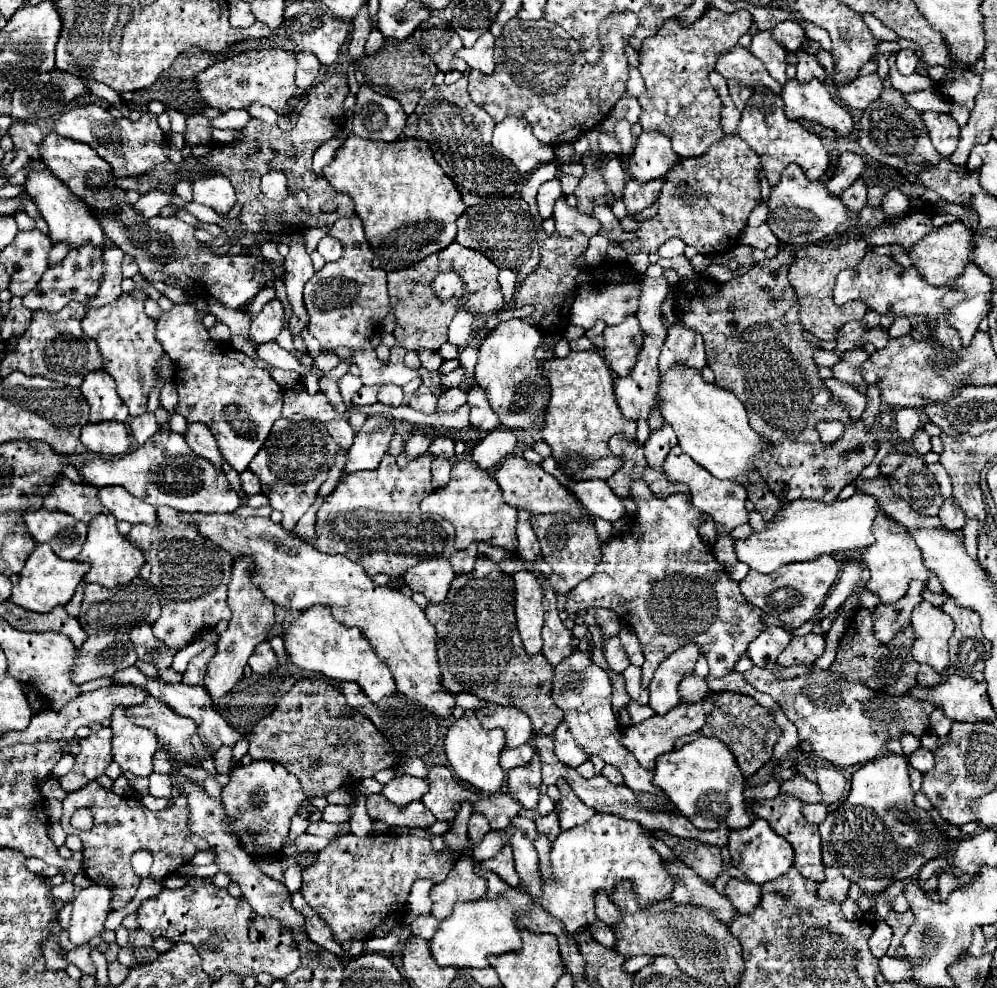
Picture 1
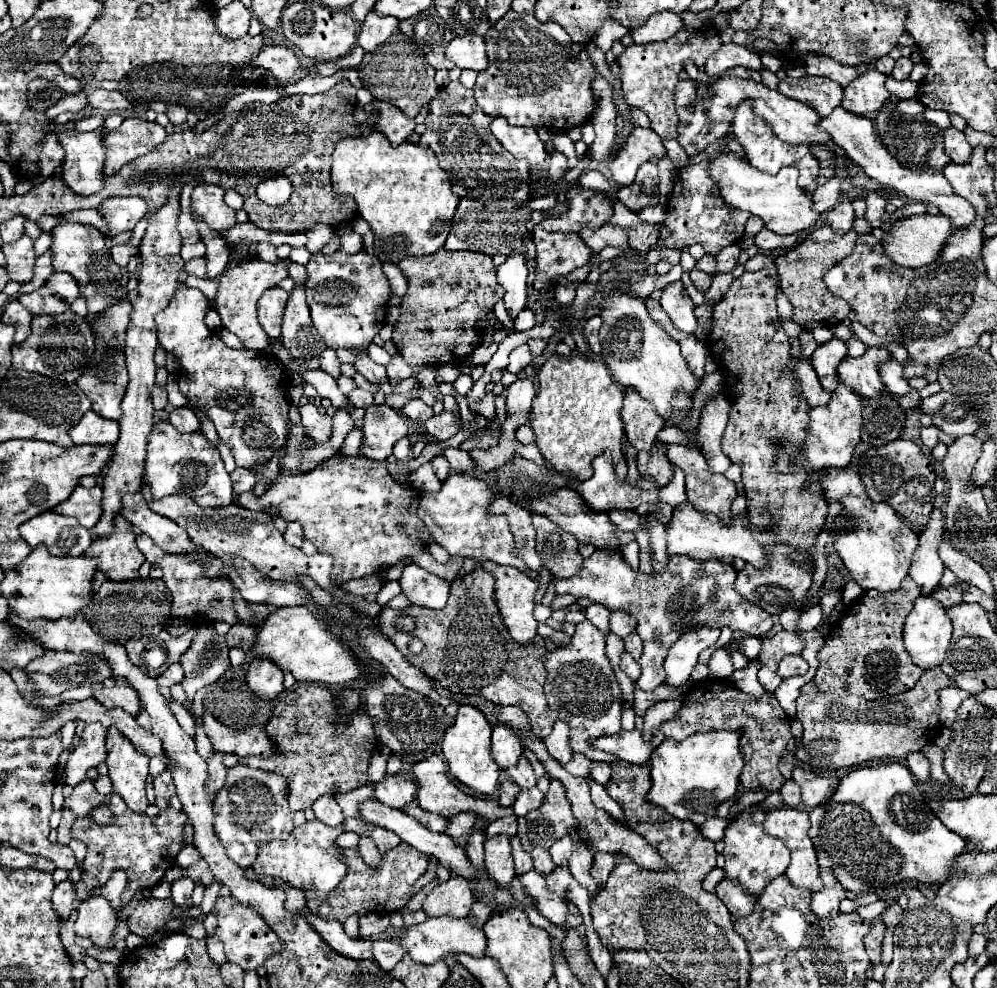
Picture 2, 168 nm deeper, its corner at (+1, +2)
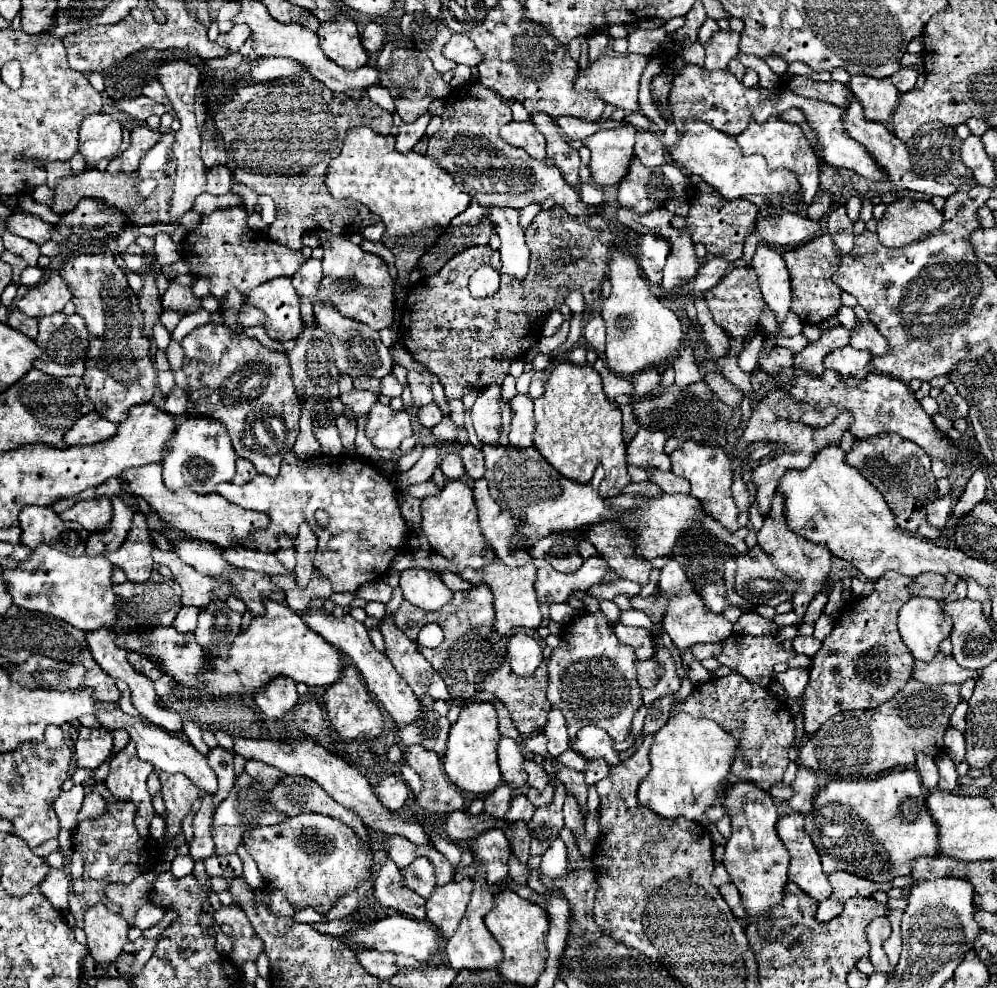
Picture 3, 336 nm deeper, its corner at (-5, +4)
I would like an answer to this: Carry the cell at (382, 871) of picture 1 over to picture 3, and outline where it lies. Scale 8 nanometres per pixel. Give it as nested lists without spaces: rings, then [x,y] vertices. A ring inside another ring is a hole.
[[[419,857],[415,859],[409,869],[405,869],[405,877],[403,883],[413,889],[415,893],[419,893],[423,899],[427,899],[431,895],[431,891],[435,889],[435,871],[433,865],[427,857]]]

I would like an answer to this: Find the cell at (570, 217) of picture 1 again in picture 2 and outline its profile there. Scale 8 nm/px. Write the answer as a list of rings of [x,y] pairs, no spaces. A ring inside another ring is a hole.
[[[605,223],[597,229],[591,229],[587,225],[583,225],[579,229],[579,235],[583,237],[583,241],[593,249],[593,251],[601,251],[607,245],[615,245],[615,247],[627,247],[627,231],[619,229],[617,225]]]

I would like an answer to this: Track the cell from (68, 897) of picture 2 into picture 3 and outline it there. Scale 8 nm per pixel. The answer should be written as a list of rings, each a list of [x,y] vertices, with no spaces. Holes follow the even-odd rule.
[[[49,869],[49,871],[51,871],[51,873],[41,881],[39,889],[41,889],[41,893],[51,901],[51,905],[53,905],[57,911],[65,913],[65,911],[69,911],[67,897],[69,897],[69,893],[71,893],[71,879],[69,879],[67,873],[61,871],[61,869]]]

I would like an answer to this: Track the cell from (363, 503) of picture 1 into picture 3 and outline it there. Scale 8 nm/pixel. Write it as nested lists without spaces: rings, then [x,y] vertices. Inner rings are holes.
[[[289,453],[277,477],[265,479],[265,475],[257,475],[245,485],[219,483],[217,493],[235,505],[269,515],[269,525],[257,529],[241,543],[247,549],[275,551],[275,543],[281,535],[295,539],[299,525],[307,523],[317,537],[313,563],[331,581],[337,593],[353,593],[363,583],[379,579],[379,575],[389,571],[395,553],[399,553],[410,535],[409,525],[395,509],[395,505],[399,505],[395,501],[397,487],[391,479],[381,475],[371,461],[351,461],[347,455],[299,459]],[[315,509],[329,513],[327,527],[317,525],[313,517]]]

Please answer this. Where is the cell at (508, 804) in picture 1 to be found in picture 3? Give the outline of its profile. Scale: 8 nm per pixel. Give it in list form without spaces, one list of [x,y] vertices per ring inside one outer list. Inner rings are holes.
[[[421,745],[403,747],[405,765],[409,765],[421,777],[421,791],[415,795],[415,803],[431,813],[451,813],[465,809],[465,801],[459,789],[447,779],[439,757],[425,751]]]

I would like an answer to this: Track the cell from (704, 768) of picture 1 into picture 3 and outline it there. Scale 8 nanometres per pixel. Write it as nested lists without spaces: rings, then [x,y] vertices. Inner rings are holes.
[[[689,713],[671,715],[661,731],[655,733],[649,759],[651,771],[639,783],[637,799],[643,807],[661,817],[687,817],[709,825],[705,809],[711,807],[727,783],[727,775],[737,751],[737,741],[709,719],[693,719]]]

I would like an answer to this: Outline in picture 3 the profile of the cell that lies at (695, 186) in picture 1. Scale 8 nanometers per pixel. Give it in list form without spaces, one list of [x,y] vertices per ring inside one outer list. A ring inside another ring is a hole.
[[[693,193],[689,197],[689,215],[687,215],[687,229],[691,231],[693,243],[701,243],[709,249],[715,257],[725,257],[727,261],[735,261],[741,257],[743,243],[747,235],[755,231],[755,217],[758,209],[755,204],[747,199],[727,201],[719,193]]]

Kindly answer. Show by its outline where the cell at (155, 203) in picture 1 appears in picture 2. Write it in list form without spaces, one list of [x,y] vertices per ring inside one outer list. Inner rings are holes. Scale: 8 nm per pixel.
[[[109,197],[97,207],[97,211],[109,223],[111,235],[119,235],[131,231],[139,219],[147,215],[149,207],[143,197]]]

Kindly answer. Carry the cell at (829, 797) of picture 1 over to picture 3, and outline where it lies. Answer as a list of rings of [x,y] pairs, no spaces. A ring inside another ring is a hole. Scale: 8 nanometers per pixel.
[[[799,767],[795,781],[791,783],[793,789],[793,797],[787,801],[787,805],[795,811],[795,813],[809,813],[813,807],[813,799],[817,795],[817,779],[813,775],[813,771],[809,771],[807,767]]]

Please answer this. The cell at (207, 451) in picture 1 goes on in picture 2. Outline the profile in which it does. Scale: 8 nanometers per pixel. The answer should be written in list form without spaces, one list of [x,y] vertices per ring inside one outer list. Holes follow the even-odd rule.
[[[179,407],[169,415],[169,421],[175,425],[175,429],[179,429],[181,433],[199,433],[201,431],[201,423],[199,417],[195,415],[193,409],[189,407]]]

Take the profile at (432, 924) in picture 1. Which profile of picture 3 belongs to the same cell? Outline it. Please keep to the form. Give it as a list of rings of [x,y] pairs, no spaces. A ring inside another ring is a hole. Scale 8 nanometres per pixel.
[[[389,857],[379,859],[373,883],[373,895],[385,907],[391,907],[413,919],[425,919],[425,899],[403,885],[403,875]]]

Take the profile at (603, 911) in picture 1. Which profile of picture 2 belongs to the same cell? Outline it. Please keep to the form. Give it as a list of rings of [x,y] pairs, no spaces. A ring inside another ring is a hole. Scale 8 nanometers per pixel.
[[[577,849],[569,861],[569,869],[571,869],[571,875],[583,885],[587,887],[587,891],[593,895],[599,893],[599,883],[591,877],[589,869],[591,869],[591,855],[585,851],[585,849]]]

